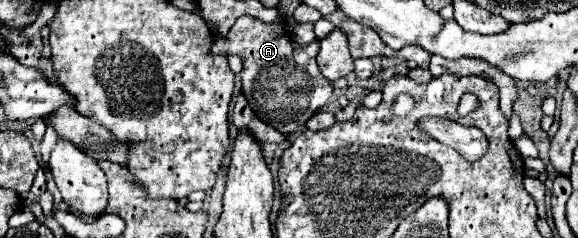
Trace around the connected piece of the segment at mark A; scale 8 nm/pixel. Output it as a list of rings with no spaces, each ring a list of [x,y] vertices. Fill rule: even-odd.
[[[242,16],[234,26],[232,32],[226,38],[214,36],[214,44],[211,48],[212,55],[221,54],[238,54],[244,60],[244,68],[242,68],[242,94],[246,96],[250,108],[254,110],[254,114],[270,124],[272,128],[276,128],[282,134],[290,134],[294,132],[298,126],[304,126],[306,120],[310,116],[314,116],[332,96],[332,84],[326,82],[322,78],[322,72],[316,64],[316,54],[318,54],[318,40],[314,40],[312,44],[304,44],[294,48],[292,40],[290,40],[290,32],[286,28],[286,24],[274,22],[274,24],[266,24],[258,18],[252,16]]]

